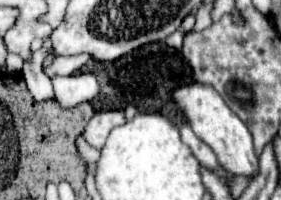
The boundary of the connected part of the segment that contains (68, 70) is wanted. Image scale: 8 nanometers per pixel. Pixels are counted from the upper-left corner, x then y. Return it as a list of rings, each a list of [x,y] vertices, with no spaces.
[[[90,54],[58,56],[52,66],[43,68],[43,70],[48,76],[54,76],[54,74],[62,74],[62,76],[64,76],[64,74],[74,74],[74,72],[78,72],[88,60],[90,60]]]

